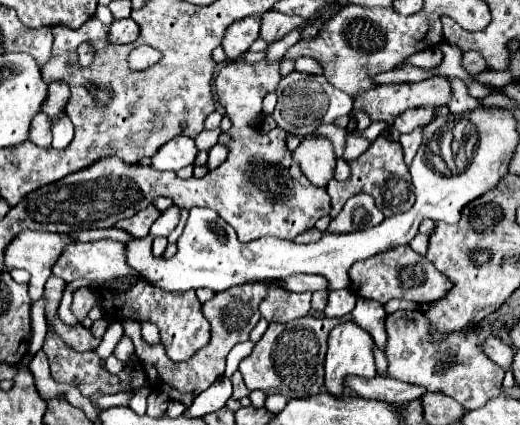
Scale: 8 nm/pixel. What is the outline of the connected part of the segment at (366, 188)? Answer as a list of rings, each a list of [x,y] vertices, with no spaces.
[[[378,137],[358,159],[350,161],[350,171],[352,171],[350,179],[346,179],[346,181],[332,179],[328,183],[328,187],[326,187],[328,195],[332,197],[330,217],[336,217],[342,211],[344,203],[350,197],[358,195],[358,193],[370,193],[376,199],[378,209],[386,217],[412,209],[412,205],[414,205],[414,187],[412,187],[410,171],[404,165],[404,155],[402,155],[402,145],[400,143],[384,139],[384,137]]]

